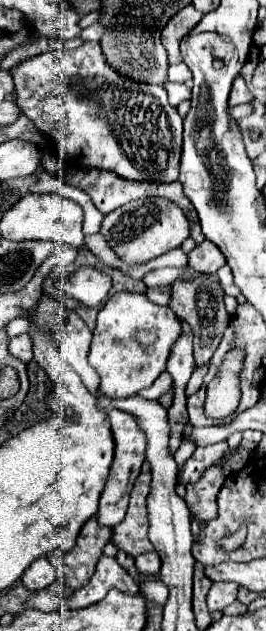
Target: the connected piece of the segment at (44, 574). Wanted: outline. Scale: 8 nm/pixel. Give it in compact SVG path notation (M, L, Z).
M47 557L35 559L21 577L21 585L27 587L29 591L39 591L53 581L55 581L55 571L53 571L53 565L49 563Z

